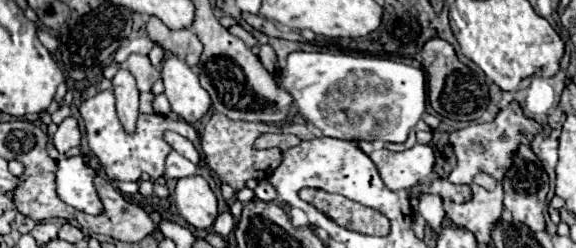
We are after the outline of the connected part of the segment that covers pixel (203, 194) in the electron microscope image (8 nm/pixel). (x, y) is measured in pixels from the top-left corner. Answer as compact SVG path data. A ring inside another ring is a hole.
M201 176L181 178L173 192L179 214L195 228L209 228L217 218L217 196Z

